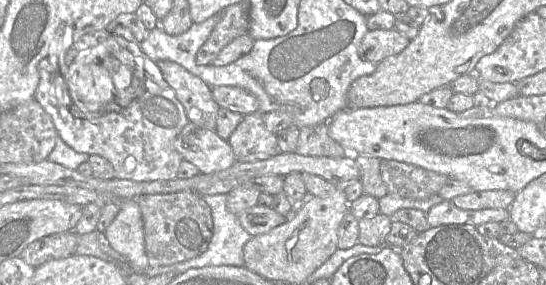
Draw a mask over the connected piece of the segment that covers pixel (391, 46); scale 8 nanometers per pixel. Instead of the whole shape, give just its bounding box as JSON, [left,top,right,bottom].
[359,29,410,64]

